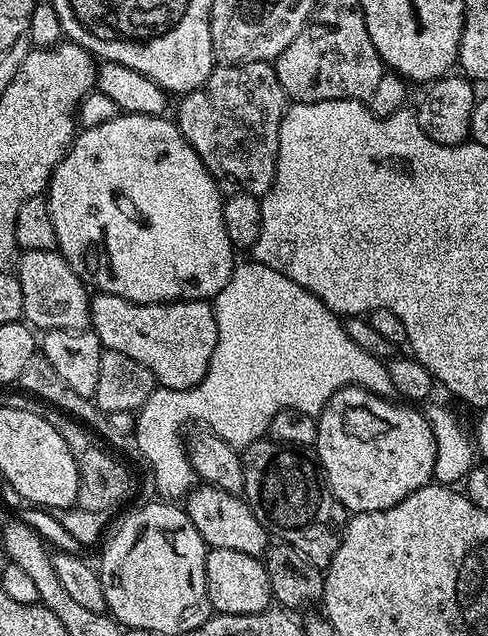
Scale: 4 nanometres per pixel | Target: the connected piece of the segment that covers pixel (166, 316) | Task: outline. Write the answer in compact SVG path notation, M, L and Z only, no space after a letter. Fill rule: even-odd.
M108 292L91 296L91 327L104 349L117 354L126 354L141 362L155 376L156 385L185 390L196 388L209 370L209 358L217 346L217 322L215 309L206 300L176 300L169 304L138 304L125 298L117 298Z

